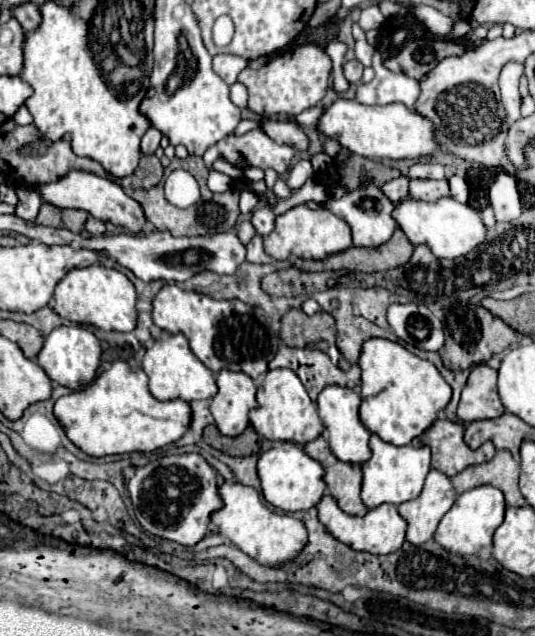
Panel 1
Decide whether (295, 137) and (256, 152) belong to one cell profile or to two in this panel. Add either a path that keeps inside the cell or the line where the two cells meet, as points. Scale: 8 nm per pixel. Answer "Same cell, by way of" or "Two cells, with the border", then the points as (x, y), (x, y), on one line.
Two cells, with the border (262, 126), (263, 131), (273, 141), (275, 141), (275, 143), (279, 143), (279, 145), (291, 146), (292, 148), (296, 149), (296, 152), (298, 154)

